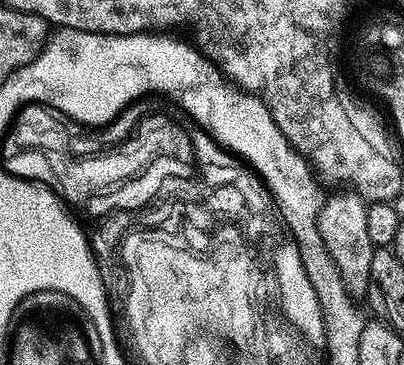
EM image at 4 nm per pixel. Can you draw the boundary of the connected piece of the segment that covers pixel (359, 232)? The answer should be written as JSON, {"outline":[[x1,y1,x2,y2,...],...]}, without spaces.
{"outline":[[334,192,325,199,318,217,320,240,324,240,324,248,328,248,328,256,340,270,340,280,344,280,344,288,351,298,362,300,369,290,372,290,370,269,372,256,376,247,368,237,367,203,353,192]]}

